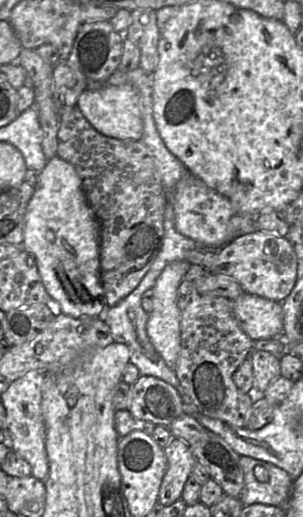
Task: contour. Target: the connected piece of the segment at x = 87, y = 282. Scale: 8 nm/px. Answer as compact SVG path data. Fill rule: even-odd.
M58 156L49 159L40 171L28 203L23 250L34 255L43 285L49 296L60 304L63 314L74 318L98 318L106 305L101 280L99 221L87 201L75 168Z

